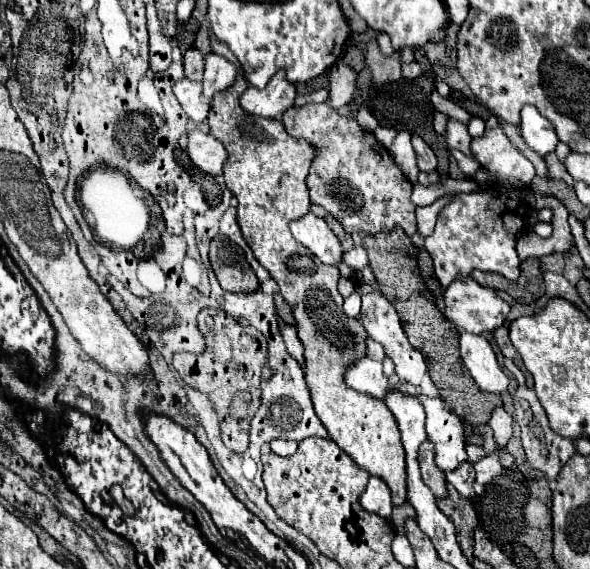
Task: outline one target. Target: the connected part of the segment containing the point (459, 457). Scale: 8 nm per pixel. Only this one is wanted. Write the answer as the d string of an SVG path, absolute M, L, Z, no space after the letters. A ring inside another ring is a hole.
M421 395L419 401L427 413L427 435L437 451L437 467L441 471L453 471L463 461L467 461L465 453L465 429L463 421L449 411L439 397Z

